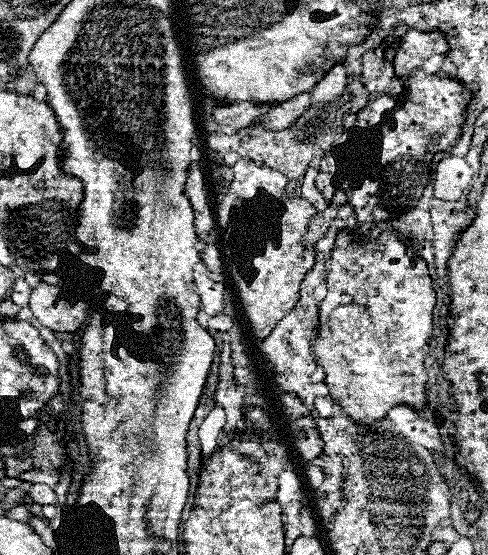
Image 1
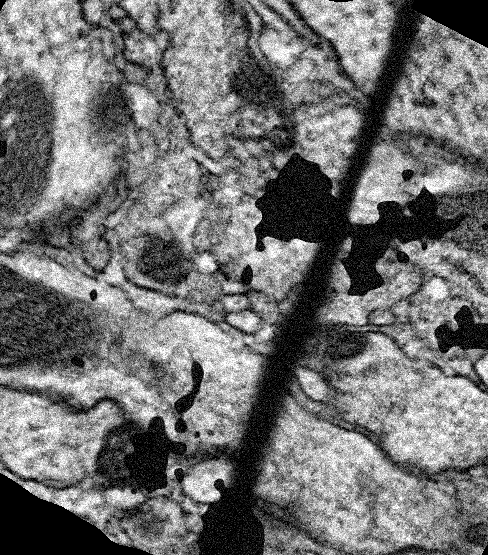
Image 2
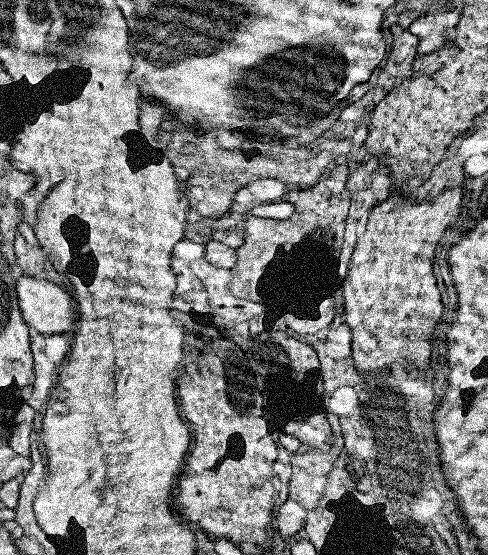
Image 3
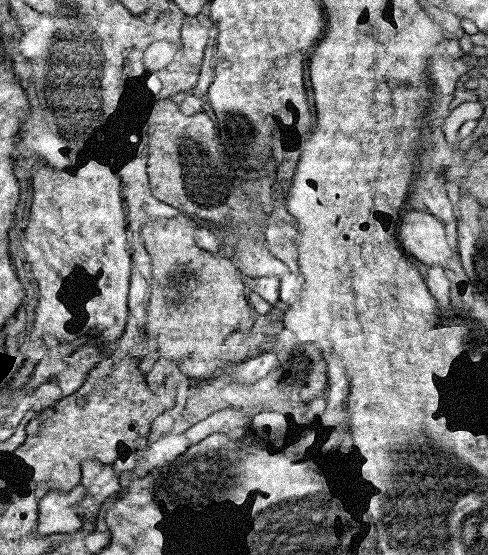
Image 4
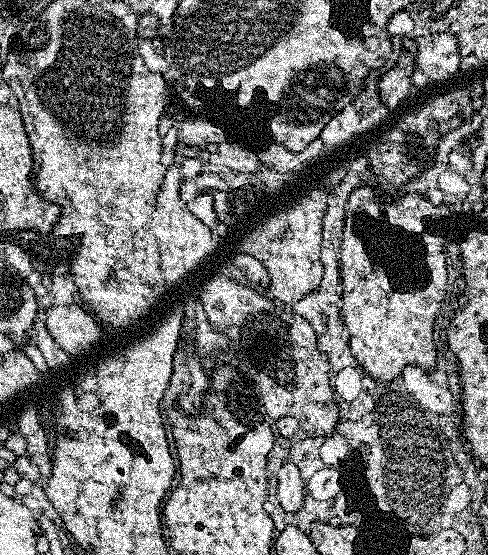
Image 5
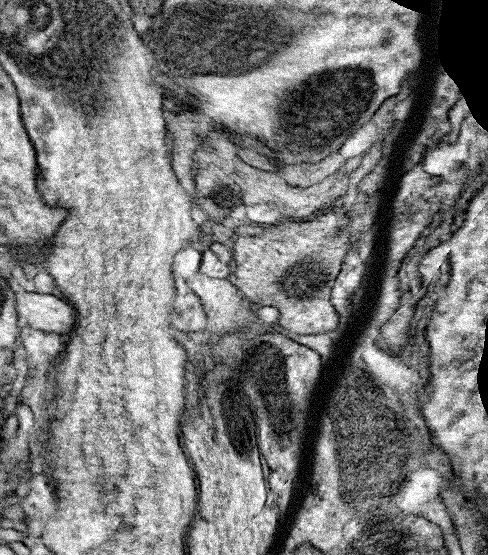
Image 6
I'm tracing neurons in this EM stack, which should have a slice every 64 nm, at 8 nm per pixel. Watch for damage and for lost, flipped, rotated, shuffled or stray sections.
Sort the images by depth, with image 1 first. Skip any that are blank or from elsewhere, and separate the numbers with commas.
1, 2, 5, 4, 6, 3

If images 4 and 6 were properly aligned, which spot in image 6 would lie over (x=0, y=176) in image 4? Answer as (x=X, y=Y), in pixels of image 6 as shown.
(x=448, y=347)

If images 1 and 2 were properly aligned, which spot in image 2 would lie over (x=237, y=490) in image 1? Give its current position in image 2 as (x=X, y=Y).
(x=393, y=396)

